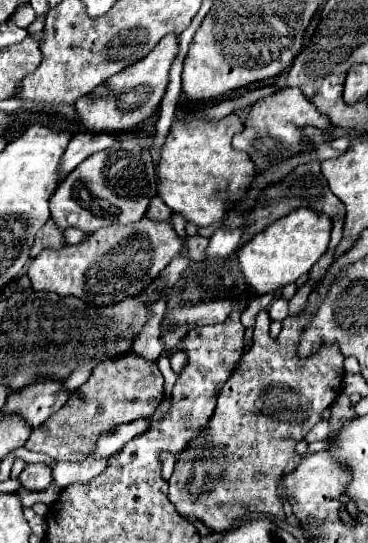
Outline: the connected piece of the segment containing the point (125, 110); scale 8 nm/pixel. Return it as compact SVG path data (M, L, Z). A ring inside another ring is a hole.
M166 35L164 41L160 41L142 61L134 63L132 67L126 67L122 73L112 75L106 81L106 89L112 93L110 97L80 97L76 107L76 121L88 129L88 131L128 131L134 129L138 123L142 123L146 117L150 117L168 85L168 71L172 65L172 59L178 53L178 35Z

